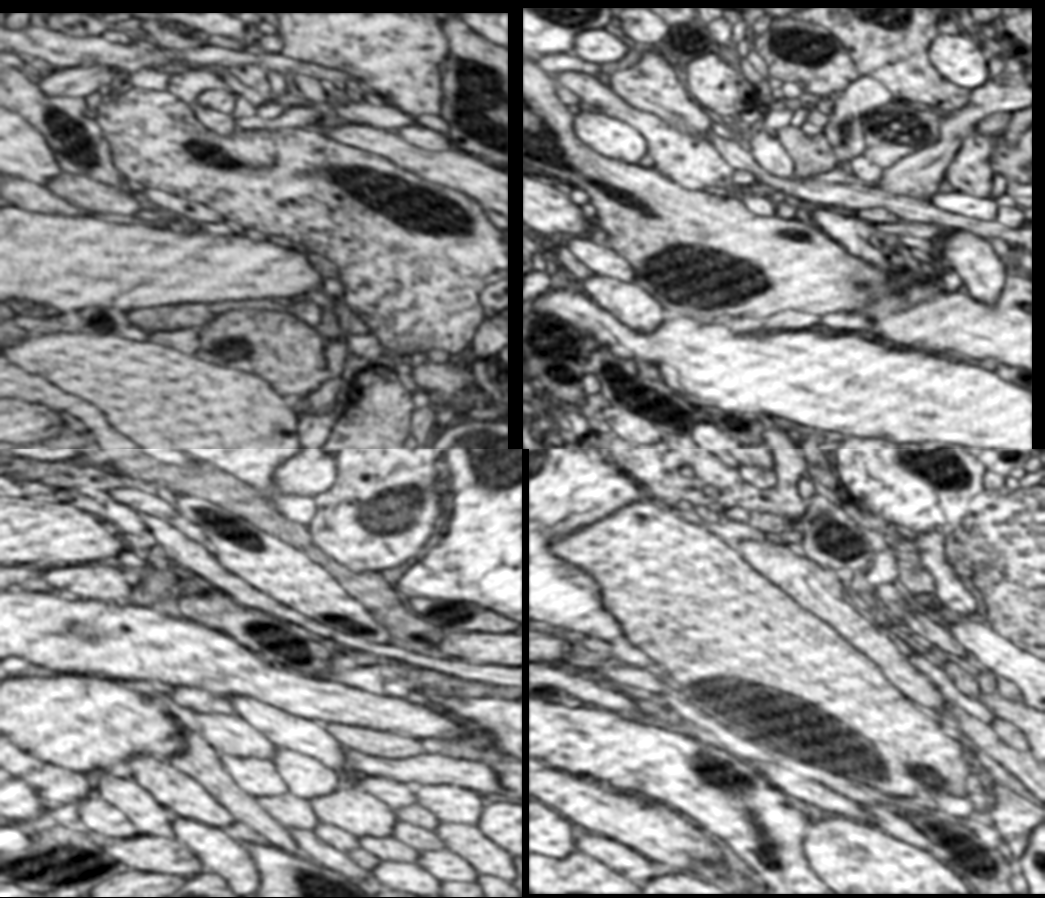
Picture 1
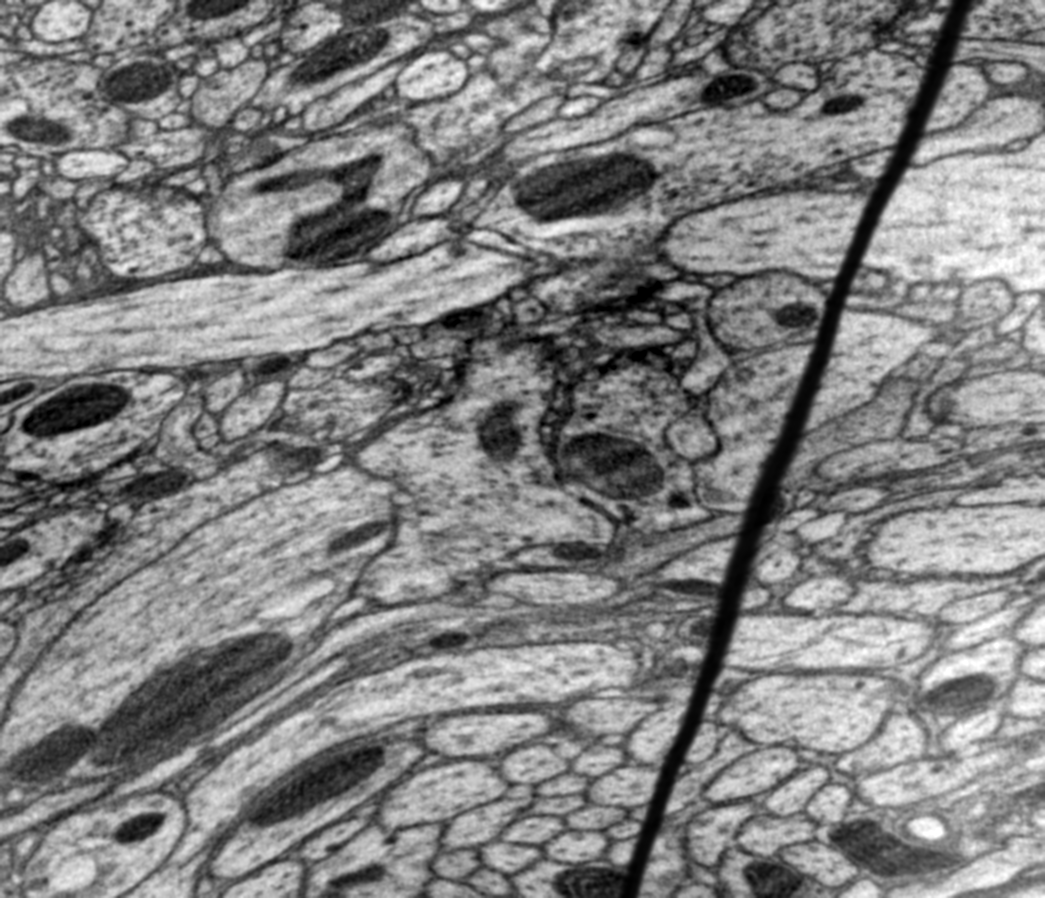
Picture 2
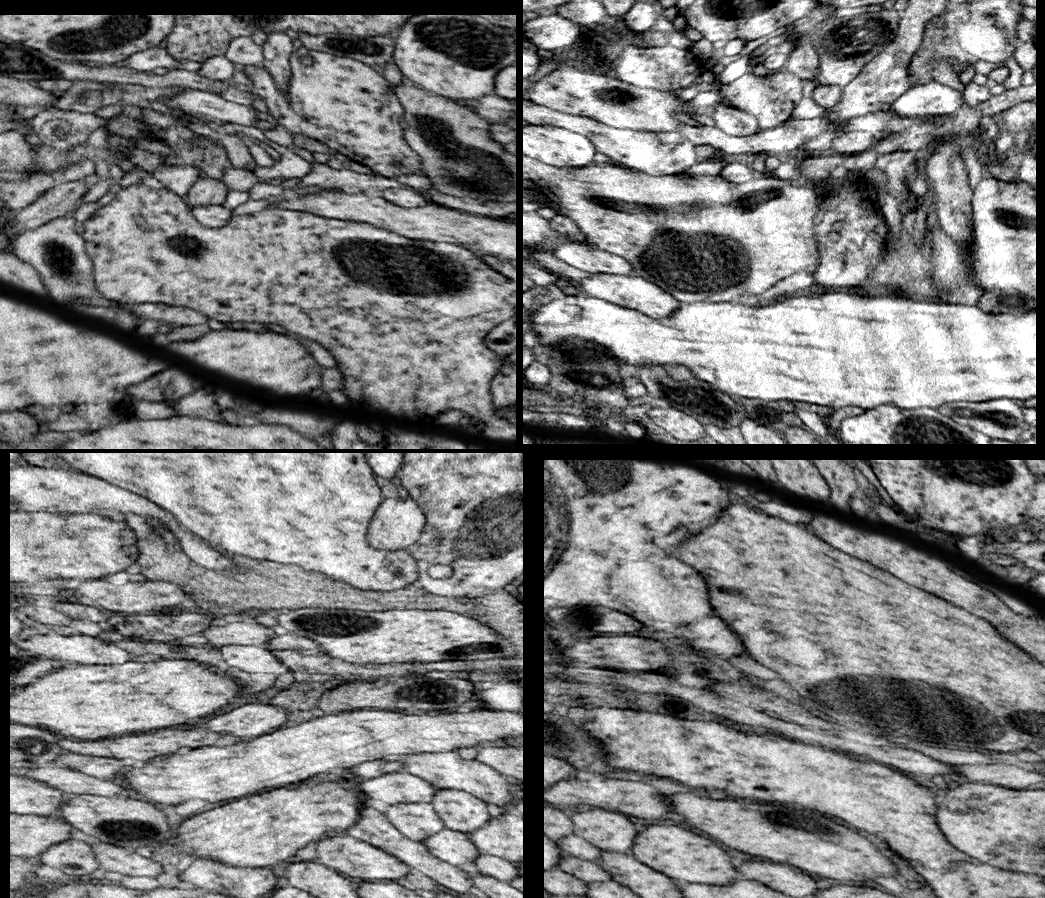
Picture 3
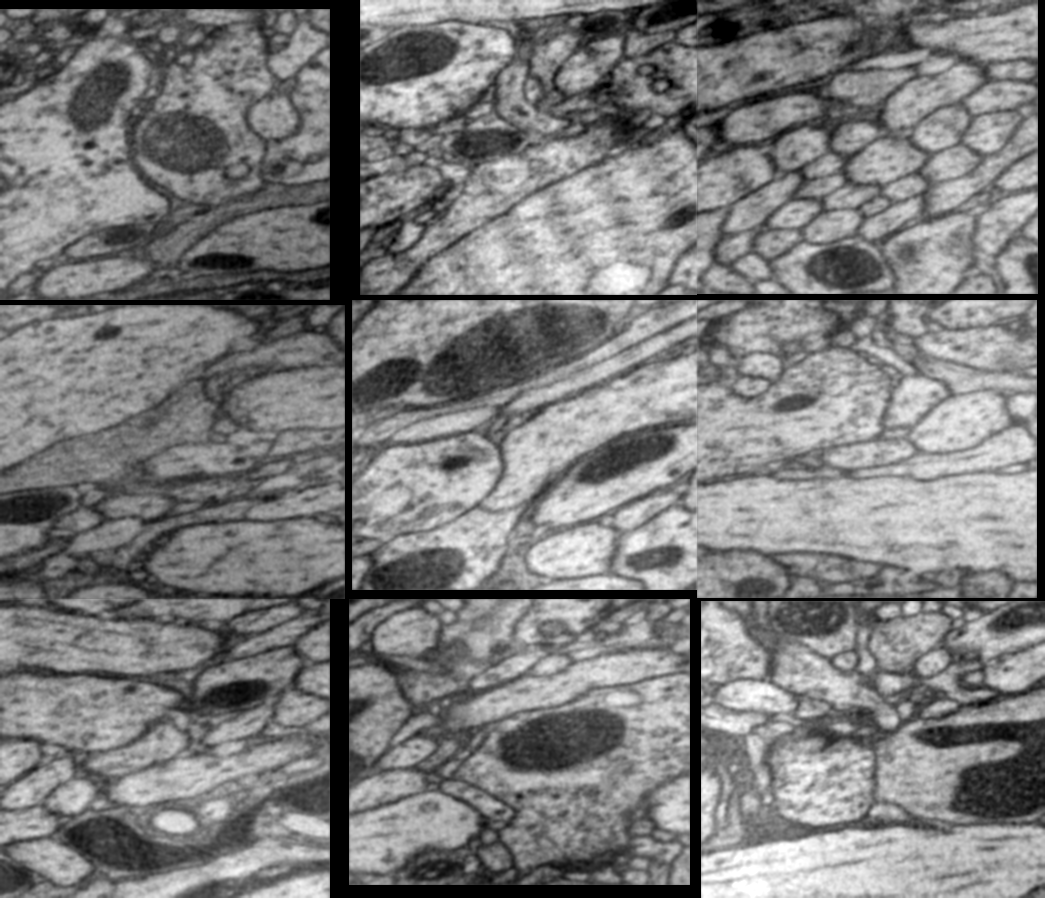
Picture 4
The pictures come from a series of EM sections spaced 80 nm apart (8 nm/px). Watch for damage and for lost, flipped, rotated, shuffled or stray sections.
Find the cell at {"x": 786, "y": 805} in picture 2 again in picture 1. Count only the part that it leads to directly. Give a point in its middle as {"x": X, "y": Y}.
{"x": 150, "y": 819}

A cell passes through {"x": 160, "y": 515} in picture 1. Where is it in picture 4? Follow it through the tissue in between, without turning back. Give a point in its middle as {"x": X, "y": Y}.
{"x": 151, "y": 506}

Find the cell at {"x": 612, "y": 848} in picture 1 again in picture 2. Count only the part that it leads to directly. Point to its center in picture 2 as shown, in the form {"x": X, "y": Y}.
{"x": 323, "y": 844}

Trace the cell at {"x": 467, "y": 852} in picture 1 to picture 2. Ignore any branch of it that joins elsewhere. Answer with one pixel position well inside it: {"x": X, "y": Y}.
{"x": 472, "y": 828}

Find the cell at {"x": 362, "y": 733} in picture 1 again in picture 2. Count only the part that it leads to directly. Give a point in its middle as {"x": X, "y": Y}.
{"x": 601, "y": 716}

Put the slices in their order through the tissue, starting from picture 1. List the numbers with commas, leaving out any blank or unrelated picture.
1, 3, 4, 2

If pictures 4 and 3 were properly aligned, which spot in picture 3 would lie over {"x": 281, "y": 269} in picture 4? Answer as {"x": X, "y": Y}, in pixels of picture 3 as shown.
{"x": 407, "y": 665}

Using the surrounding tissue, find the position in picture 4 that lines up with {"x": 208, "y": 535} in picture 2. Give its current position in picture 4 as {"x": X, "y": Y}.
{"x": 537, "y": 203}

